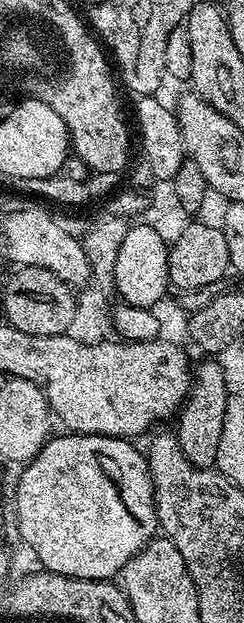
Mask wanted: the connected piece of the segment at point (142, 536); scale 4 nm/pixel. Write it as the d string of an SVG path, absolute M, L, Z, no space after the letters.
M63 433L57 437L49 438L48 443L34 457L34 461L28 463L28 467L21 474L18 481L16 495L16 521L17 529L23 546L28 546L36 554L36 559L41 568L53 571L56 575L65 575L75 579L106 579L115 580L123 572L124 567L144 546L157 534L158 524L156 522L156 502L154 501L154 489L152 478L148 472L148 460L145 452L135 446L135 442L127 439L116 439L113 435L78 435L75 433Z

